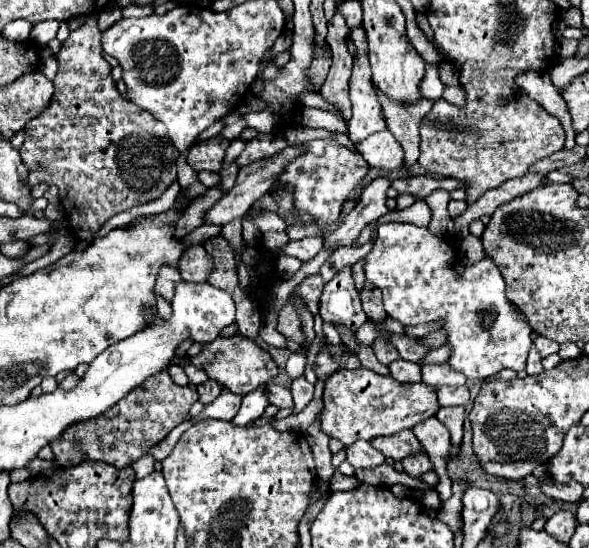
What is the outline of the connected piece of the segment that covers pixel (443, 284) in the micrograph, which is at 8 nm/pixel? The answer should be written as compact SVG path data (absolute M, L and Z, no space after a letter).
M383 223L377 227L377 241L369 255L365 255L365 279L381 289L383 307L389 317L399 321L401 325L421 325L443 321L443 331L447 333L447 345L451 347L451 355L447 365L453 371L463 373L467 379L489 379L501 369L523 371L527 353L533 345L533 329L529 321L517 307L509 303L505 297L505 281L497 265L491 257L483 257L475 265L465 265L459 271L455 265L459 255L453 247L451 239L439 239L425 227L409 225L409 223Z

